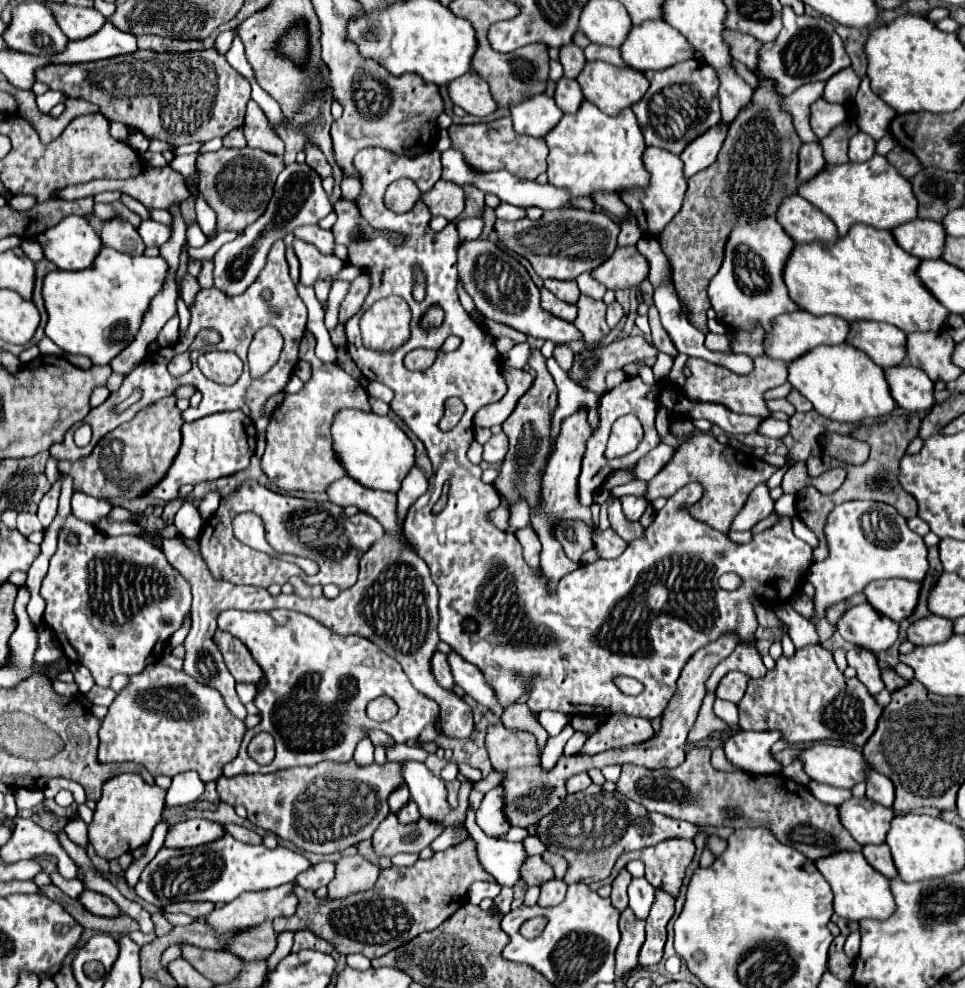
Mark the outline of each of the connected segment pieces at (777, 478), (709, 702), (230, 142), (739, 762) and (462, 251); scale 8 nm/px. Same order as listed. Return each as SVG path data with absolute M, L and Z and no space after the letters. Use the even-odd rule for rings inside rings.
M787 455L787 461L785 461L785 465L783 467L779 467L775 473L773 473L773 477L767 481L767 485L769 485L769 489L773 489L773 487L777 487L777 485L781 485L781 479L783 479L783 475L785 475L785 471L789 469L793 465L793 461L791 461L791 455Z
M707 693L705 699L703 699L699 717L697 717L693 729L689 731L689 737L687 737L687 743L689 743L689 745L699 743L701 739L707 737L707 733L713 733L713 731L725 731L725 729L727 729L727 725L725 725L719 717L713 715L713 701L715 701L715 693Z
M235 129L231 131L227 137L223 137L223 147L245 147L245 137L243 137L243 129Z
M775 729L759 733L743 731L725 743L725 755L733 765L747 771L747 755L757 755L757 749L771 749L771 745L781 737L783 735Z
M475 239L461 243L457 249L457 271L463 289L469 293L469 297L477 305L477 311L483 317L501 321L525 335L553 341L557 345L581 339L581 333L575 329L573 323L567 323L559 317L551 317L541 309L539 289L531 281L525 267L517 259L501 251L493 241Z

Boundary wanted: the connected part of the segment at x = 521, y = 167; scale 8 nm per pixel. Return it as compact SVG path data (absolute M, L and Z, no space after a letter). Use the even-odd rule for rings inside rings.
M509 117L491 121L491 123L477 123L477 125L451 125L449 137L453 147L461 151L467 163L479 171L499 171L505 169L523 179L537 179L537 175L547 171L547 145L545 139L535 139L527 135L517 135Z

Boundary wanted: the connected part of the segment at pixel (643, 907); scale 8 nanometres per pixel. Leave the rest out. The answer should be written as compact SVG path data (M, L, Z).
M645 877L633 879L629 885L629 907L635 911L639 919L645 919L649 915L649 909L655 899L655 889L651 883L645 881Z

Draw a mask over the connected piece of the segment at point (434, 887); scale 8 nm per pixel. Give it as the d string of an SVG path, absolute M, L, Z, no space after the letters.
M469 837L457 847L435 853L431 859L419 859L411 867L381 869L379 881L373 889L353 893L345 899L317 899L315 891L295 887L299 897L297 913L273 921L275 933L309 929L317 937L329 941L339 953L361 953L369 959L381 957L399 945L415 939L419 933L437 929L451 913L467 903L467 889L473 881L489 881L491 877L481 869L475 853L475 841Z

